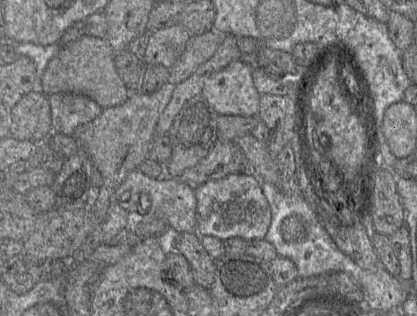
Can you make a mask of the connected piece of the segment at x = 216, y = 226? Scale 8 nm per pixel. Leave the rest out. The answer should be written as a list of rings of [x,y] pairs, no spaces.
[[[253,173],[230,174],[222,179],[202,184],[195,190],[197,199],[196,233],[200,236],[213,236],[220,240],[239,237],[243,240],[264,239],[271,223],[271,209],[265,198],[260,179]]]

